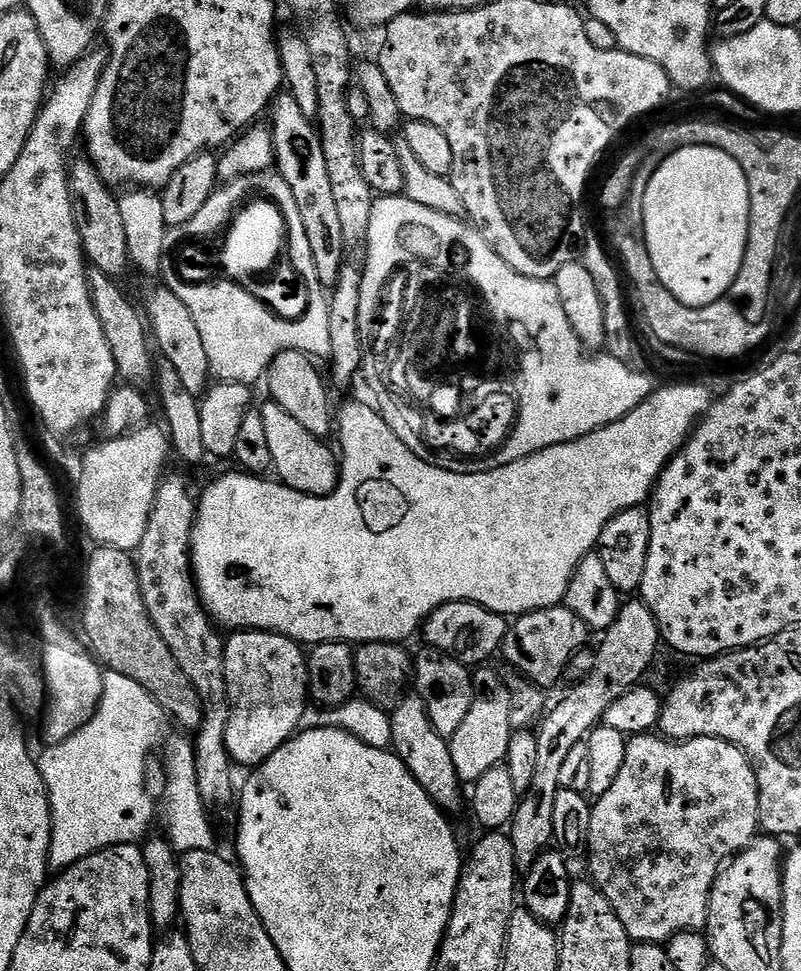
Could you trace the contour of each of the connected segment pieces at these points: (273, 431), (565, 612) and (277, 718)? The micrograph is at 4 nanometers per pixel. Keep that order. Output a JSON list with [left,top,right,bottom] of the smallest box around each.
[[259,402,341,496],[506,606,589,689],[224,630,310,770]]

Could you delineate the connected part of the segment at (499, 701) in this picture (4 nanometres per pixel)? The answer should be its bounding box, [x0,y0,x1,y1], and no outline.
[448,666,513,782]

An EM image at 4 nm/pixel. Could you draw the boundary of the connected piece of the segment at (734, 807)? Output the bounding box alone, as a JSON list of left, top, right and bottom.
[586,734,760,945]

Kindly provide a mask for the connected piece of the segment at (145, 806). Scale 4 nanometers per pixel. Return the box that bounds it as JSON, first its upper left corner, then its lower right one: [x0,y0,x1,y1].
[39,670,170,869]

